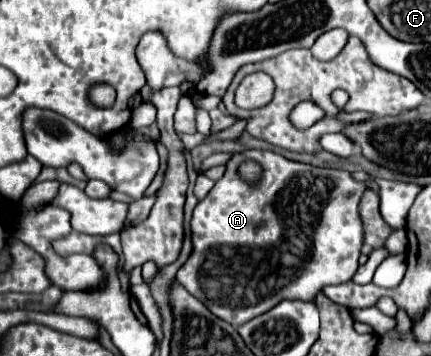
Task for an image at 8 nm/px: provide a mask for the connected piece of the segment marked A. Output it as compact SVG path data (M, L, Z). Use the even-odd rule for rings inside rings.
M248 149L234 153L226 163L224 177L216 181L214 189L194 209L194 251L180 267L176 279L232 327L244 325L284 299L314 301L326 285L352 281L358 269L364 241L358 201L364 189L366 183L352 179L348 171L294 163L274 151ZM246 159L258 161L264 169L260 183L254 187L238 177L238 165ZM302 173L306 173L306 181L296 183L294 177ZM288 189L292 189L292 195ZM296 193L306 193L306 239L302 247L294 243L296 239L288 239L288 227L280 211L282 199L288 197L290 201Z

